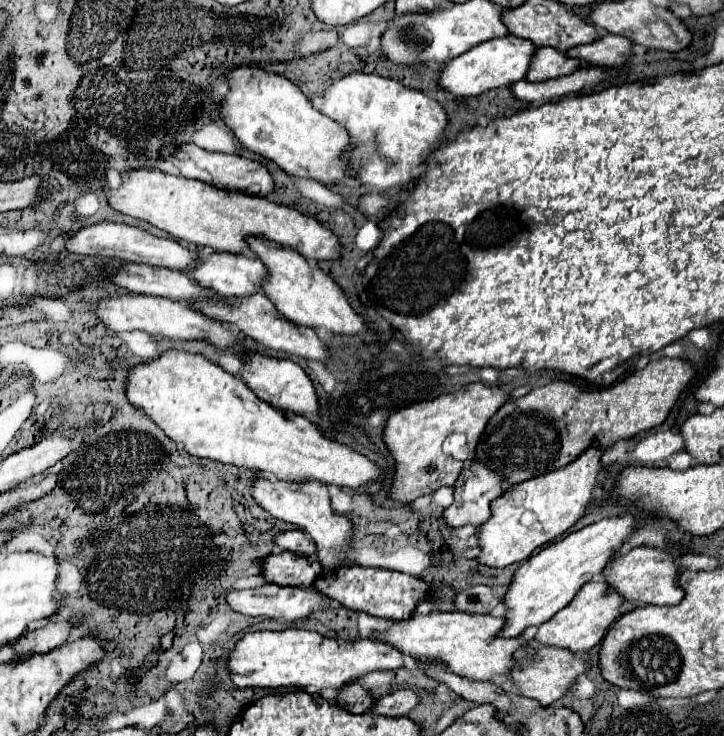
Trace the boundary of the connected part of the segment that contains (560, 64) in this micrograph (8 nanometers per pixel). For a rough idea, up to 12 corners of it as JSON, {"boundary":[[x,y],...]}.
{"boundary":[[539,48],[527,80],[573,74],[579,60],[555,48]]}

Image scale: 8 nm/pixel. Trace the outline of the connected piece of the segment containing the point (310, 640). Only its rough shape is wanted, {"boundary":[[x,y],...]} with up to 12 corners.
{"boundary":[[309,630],[245,634],[231,680],[343,688],[403,654],[375,638]]}

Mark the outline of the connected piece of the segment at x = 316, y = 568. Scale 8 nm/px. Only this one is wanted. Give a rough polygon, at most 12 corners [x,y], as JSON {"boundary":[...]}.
{"boundary":[[283,552],[265,558],[263,576],[279,586],[313,586],[319,562]]}

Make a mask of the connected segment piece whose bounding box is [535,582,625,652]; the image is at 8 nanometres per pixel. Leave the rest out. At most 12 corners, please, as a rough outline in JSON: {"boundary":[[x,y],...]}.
{"boundary":[[589,582],[539,626],[543,646],[591,650],[625,598]]}

